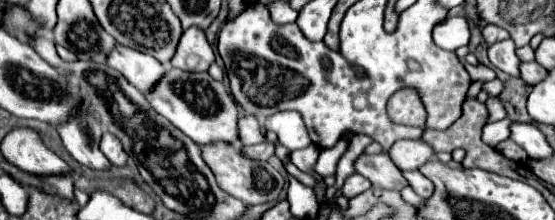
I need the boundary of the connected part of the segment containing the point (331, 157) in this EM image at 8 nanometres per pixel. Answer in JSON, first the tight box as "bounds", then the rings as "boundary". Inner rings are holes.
{"bounds":[316,139,348,177],"boundary":[[[340,139],[334,147],[330,147],[330,149],[322,149],[320,151],[320,157],[318,157],[318,163],[316,163],[316,173],[318,175],[322,175],[322,177],[326,177],[326,175],[334,175],[334,171],[336,171],[336,163],[338,163],[338,159],[348,151],[348,141],[346,139]]]}

